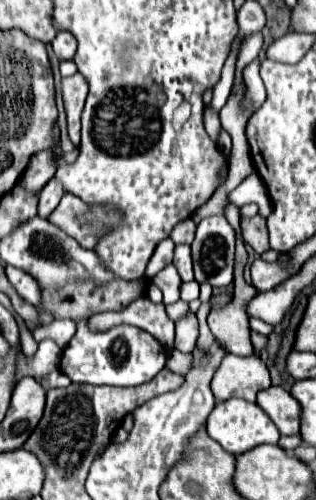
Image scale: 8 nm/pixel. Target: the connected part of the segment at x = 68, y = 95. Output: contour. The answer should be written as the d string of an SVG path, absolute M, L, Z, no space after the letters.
M77 72L69 78L63 78L63 102L67 110L67 124L69 124L69 138L75 146L79 146L79 130L81 130L81 112L87 96L87 82Z

